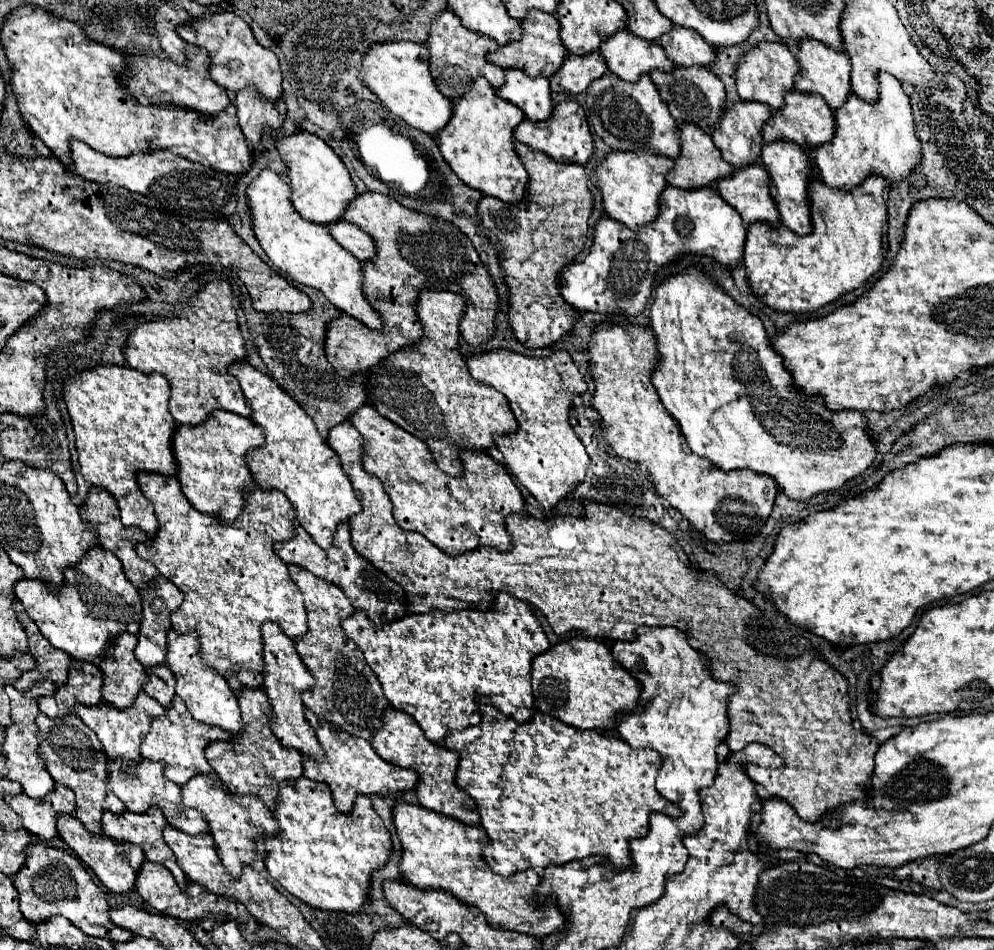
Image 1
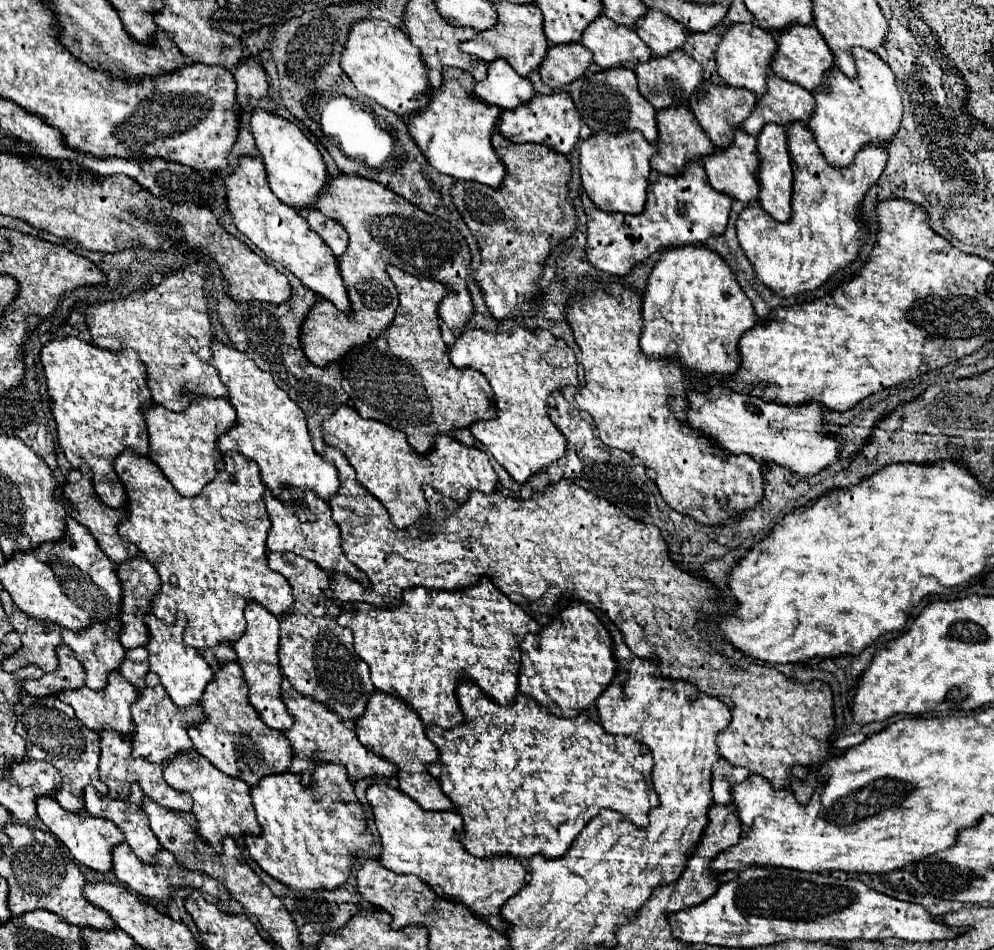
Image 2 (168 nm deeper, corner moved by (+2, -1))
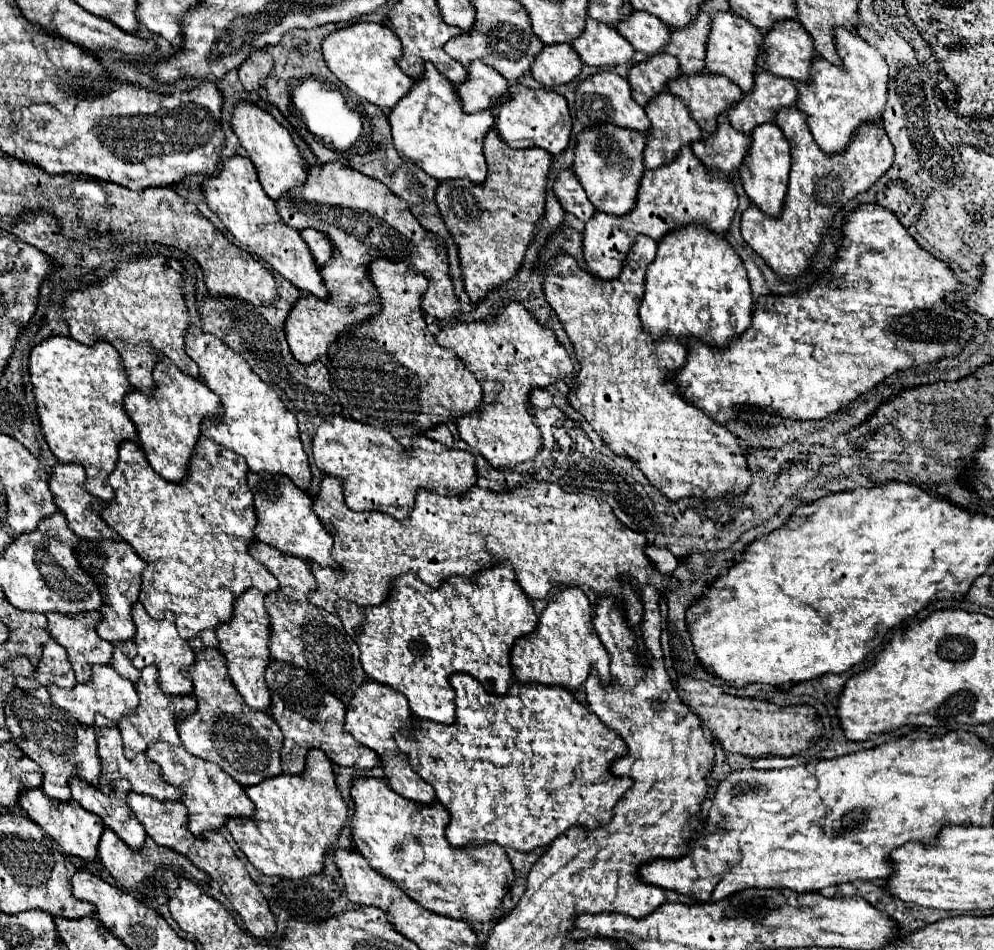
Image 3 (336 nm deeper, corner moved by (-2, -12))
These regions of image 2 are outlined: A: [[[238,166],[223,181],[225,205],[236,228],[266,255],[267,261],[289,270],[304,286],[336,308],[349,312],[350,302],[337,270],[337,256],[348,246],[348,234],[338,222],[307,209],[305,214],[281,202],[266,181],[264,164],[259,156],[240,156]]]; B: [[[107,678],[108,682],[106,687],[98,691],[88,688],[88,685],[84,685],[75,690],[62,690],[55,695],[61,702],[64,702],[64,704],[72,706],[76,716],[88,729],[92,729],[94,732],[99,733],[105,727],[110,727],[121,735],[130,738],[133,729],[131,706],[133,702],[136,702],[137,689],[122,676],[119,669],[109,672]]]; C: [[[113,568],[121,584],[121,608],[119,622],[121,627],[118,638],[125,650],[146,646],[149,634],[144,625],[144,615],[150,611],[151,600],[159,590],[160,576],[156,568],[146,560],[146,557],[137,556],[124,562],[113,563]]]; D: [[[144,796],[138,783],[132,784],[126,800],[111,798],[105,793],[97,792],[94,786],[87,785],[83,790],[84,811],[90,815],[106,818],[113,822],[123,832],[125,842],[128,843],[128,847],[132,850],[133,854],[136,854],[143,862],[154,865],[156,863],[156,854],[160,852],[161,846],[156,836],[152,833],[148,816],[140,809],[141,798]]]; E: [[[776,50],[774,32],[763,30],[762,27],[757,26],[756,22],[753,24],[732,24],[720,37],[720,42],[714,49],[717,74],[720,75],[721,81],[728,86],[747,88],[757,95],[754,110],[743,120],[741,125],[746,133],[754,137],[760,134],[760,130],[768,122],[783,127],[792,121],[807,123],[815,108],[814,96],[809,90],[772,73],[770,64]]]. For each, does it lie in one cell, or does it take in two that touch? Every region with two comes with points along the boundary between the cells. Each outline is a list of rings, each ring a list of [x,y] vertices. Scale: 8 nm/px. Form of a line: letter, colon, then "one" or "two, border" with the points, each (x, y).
A: two, border (305, 214), (304, 217), (307, 225), (336, 257)
B: one
C: one
D: one
E: two, border (771, 72), (767, 76), (764, 92), (757, 97)

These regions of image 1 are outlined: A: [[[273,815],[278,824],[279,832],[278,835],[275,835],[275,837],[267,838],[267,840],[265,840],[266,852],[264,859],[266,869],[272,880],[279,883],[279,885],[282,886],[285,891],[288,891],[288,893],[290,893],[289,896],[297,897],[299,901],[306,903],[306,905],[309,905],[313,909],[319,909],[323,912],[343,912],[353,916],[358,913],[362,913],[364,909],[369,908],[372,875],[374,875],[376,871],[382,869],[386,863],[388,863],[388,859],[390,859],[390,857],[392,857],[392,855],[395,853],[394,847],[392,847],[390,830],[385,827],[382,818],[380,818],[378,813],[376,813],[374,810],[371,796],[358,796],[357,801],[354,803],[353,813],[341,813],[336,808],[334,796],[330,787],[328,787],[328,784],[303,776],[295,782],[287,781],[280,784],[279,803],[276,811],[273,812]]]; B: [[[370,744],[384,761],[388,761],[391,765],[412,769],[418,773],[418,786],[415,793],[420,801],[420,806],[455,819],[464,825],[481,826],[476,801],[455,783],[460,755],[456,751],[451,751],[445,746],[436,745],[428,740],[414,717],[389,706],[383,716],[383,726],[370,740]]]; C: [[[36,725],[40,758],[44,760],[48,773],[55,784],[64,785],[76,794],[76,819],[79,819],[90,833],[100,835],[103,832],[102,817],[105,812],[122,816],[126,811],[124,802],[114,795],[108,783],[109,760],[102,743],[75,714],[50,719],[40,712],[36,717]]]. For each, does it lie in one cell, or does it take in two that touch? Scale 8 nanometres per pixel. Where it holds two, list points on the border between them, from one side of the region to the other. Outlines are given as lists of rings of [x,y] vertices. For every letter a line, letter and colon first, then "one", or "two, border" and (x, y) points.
A: one
B: one
C: one

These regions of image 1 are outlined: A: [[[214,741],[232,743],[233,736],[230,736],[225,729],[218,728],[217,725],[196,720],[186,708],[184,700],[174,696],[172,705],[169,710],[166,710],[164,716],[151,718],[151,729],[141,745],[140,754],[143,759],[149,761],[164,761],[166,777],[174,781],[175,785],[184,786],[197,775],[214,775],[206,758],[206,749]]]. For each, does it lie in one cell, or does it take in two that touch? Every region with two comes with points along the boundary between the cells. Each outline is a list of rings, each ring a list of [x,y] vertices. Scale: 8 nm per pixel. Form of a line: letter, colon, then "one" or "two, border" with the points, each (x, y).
A: one

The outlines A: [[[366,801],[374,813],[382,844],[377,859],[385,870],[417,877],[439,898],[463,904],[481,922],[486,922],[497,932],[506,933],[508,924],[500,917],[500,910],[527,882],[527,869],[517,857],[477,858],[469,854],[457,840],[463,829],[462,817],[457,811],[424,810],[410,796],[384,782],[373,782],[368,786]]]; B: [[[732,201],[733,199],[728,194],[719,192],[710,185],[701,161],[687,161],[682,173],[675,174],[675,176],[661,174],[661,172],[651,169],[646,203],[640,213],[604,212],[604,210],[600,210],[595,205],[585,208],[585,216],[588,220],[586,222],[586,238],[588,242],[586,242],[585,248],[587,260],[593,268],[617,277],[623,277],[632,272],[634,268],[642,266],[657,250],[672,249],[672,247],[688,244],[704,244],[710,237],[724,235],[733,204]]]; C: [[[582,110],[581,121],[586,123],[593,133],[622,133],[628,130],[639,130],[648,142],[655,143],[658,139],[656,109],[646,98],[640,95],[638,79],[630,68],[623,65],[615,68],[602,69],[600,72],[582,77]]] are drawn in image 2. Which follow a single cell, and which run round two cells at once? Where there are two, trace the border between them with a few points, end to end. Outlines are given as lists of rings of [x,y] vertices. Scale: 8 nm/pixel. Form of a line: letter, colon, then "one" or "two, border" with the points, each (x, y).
A: one
B: one
C: one

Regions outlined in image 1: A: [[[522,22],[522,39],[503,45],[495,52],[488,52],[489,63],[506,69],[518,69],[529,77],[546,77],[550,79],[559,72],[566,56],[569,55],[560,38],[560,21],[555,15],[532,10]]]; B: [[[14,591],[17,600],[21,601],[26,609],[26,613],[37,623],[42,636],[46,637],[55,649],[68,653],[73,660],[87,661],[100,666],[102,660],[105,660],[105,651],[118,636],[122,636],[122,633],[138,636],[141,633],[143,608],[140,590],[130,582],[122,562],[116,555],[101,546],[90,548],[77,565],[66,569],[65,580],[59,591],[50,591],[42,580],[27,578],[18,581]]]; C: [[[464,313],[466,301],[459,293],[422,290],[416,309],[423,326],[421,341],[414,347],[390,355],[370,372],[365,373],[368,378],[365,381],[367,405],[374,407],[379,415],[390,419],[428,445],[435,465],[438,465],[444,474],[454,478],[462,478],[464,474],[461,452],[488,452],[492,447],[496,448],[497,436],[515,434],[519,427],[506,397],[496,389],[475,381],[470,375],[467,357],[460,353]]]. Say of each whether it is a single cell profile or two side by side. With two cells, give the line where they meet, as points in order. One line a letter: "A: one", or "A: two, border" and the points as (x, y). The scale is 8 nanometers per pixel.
A: one
B: one
C: one

